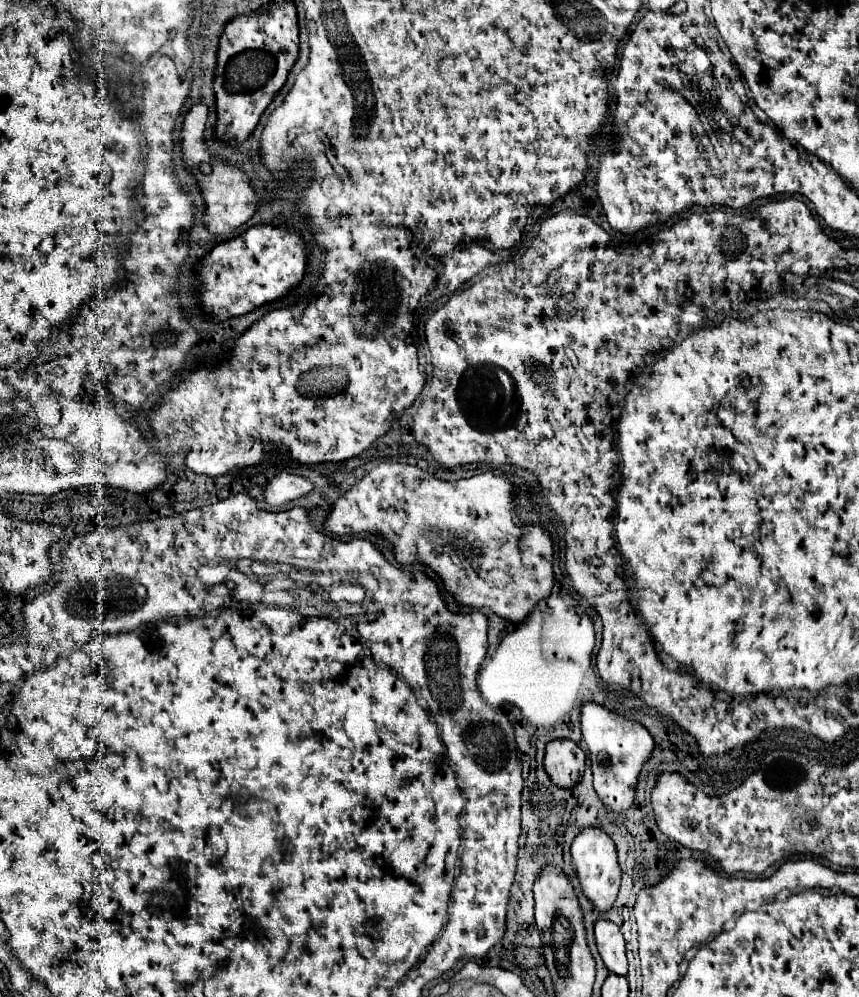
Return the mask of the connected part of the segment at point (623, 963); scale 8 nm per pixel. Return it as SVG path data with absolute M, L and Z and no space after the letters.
M596 921L596 945L600 951L600 957L608 971L616 975L628 973L628 961L626 961L626 941L622 937L622 931L612 921Z

